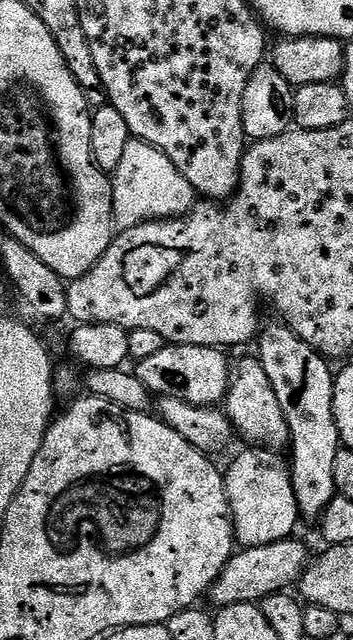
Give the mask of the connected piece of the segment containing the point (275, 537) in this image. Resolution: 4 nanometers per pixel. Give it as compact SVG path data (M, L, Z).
M259 451L243 453L228 469L225 469L227 482L227 498L231 508L231 522L235 524L235 540L244 549L249 547L265 547L269 543L288 540L295 529L295 524L300 524L301 518L297 507L297 495L293 495L293 483L290 472L283 469L275 461L270 461L270 456Z

